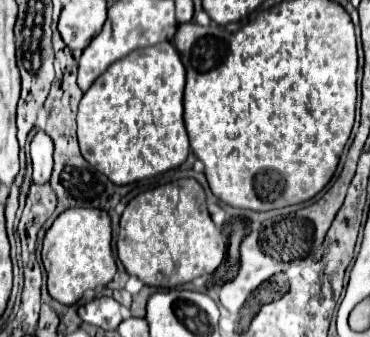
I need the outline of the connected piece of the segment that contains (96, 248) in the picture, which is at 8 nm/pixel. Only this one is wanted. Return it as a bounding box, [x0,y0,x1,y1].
[42,207,116,305]

